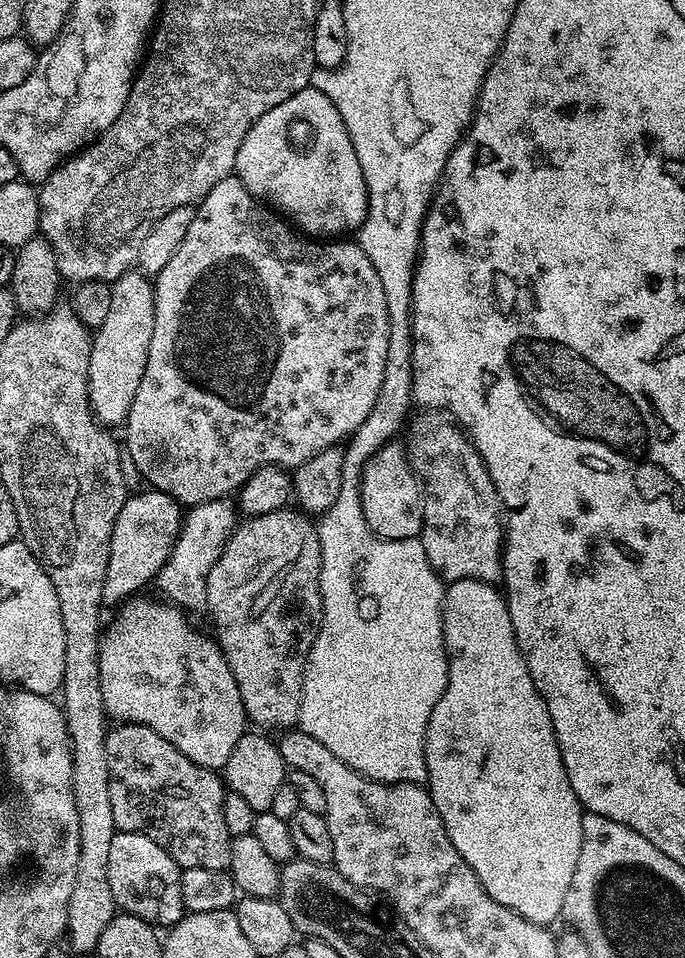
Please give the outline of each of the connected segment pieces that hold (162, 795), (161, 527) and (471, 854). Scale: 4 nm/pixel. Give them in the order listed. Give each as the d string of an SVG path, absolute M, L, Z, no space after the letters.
M121 724L107 729L104 738L106 770L110 790L110 810L114 810L114 822L121 832L146 834L150 842L158 842L181 869L202 866L202 870L230 869L230 850L234 839L226 830L226 818L222 818L222 802L226 785L213 769L198 766L186 754L182 754L162 734L154 734L150 726Z
M147 490L129 495L114 522L114 534L110 538L110 562L106 566L106 582L102 586L104 604L119 605L135 597L139 588L153 583L156 575L166 566L174 542L180 533L181 505L164 492Z
M481 580L451 581L444 589L442 630L444 631L444 649L448 655L448 685L442 698L434 706L430 714L430 722L426 726L424 757L428 771L427 790L432 795L434 806L442 818L442 826L446 826L446 834L450 842L454 842L454 850L458 850L466 866L470 866L470 870L478 874L478 882L482 882L486 894L490 894L494 902L502 902L502 906L514 910L514 914L530 922L545 926L551 925L551 920L563 913L566 890L570 890L570 878L574 878L574 866L578 866L578 854L582 850L582 818L585 811L580 807L578 798L574 794L574 786L570 786L570 778L564 769L554 726L550 722L550 710L546 710L546 702L542 694L538 694L530 678L526 658L518 646L514 626L510 622L508 601L504 599L504 593L497 585L487 584Z

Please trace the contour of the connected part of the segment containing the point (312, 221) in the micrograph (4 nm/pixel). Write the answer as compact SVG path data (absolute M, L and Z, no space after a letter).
M311 86L286 98L274 110L266 110L250 126L238 150L234 174L252 196L279 210L309 238L340 238L348 234L344 232L355 233L368 213L366 178L362 178L346 122L342 122L338 106Z

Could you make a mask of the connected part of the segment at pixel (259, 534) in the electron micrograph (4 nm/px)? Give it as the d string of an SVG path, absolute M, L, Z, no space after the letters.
M285 506L270 514L261 516L249 516L237 527L232 537L226 542L218 562L214 562L214 570L210 570L210 578L206 578L206 598L208 599L207 615L212 615L212 624L216 627L214 639L224 652L226 662L234 674L234 682L238 682L238 694L242 694L242 706L244 715L252 720L257 729L280 728L288 730L300 719L300 703L302 702L302 686L304 685L304 665L308 663L308 655L314 646L314 638L320 629L324 607L322 606L322 594L320 593L320 563L322 562L322 550L320 549L320 534L315 523L312 524L307 515L299 510L293 510Z

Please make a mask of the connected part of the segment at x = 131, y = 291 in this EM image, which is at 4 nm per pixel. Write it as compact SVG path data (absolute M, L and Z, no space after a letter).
M129 270L111 281L112 297L110 310L106 313L106 322L95 329L90 350L90 366L88 367L88 401L92 414L101 425L123 425L130 414L130 406L134 406L134 394L138 394L138 385L142 382L142 374L146 374L146 358L150 354L150 338L154 334L154 302L156 293L149 277L139 270Z

